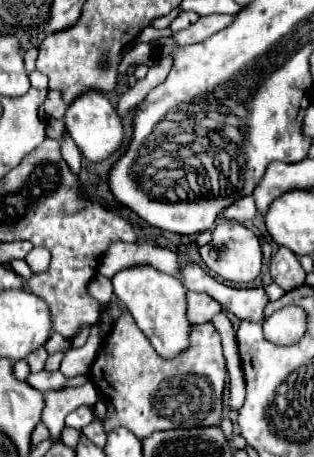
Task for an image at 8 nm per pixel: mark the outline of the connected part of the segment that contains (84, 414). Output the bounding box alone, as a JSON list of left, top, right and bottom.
[65,406,93,430]

